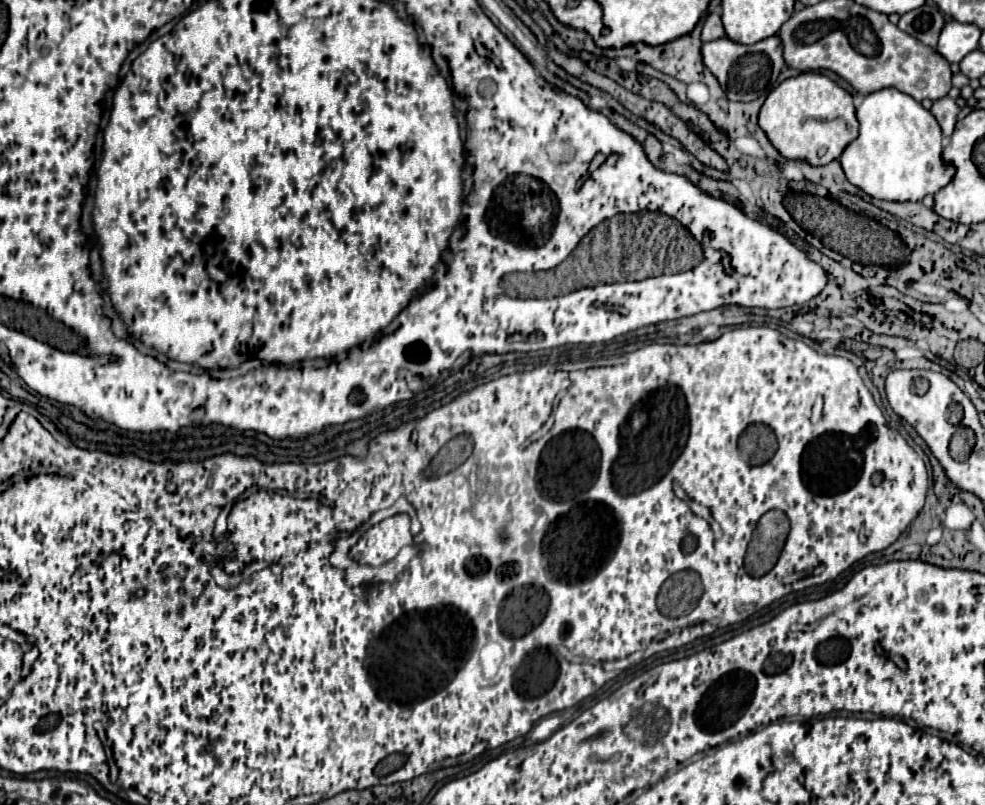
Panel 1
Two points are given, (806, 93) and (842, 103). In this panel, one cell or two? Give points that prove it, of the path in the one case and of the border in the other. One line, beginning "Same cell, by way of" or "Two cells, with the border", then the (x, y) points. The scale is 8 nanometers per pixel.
Same cell, by way of (823, 100)

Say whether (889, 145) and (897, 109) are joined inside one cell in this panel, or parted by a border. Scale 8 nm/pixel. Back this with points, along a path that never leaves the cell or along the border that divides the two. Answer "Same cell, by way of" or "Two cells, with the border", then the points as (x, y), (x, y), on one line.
Same cell, by way of (893, 127)

